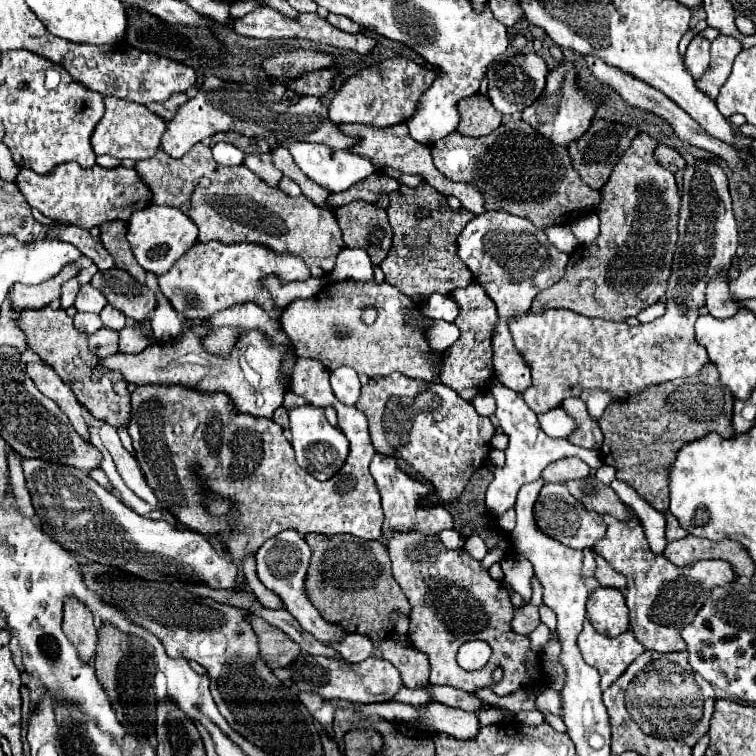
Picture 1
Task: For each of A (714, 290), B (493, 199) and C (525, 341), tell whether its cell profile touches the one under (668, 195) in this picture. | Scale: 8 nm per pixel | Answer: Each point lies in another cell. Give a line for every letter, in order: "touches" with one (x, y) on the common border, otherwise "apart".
A: apart
B: touches (600, 200)
C: touches (577, 313)

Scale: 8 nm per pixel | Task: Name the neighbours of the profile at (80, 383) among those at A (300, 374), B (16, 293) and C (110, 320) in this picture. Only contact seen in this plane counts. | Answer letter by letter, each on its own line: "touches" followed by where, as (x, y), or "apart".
A: touches (130, 409)
B: touches (32, 308)
C: apart

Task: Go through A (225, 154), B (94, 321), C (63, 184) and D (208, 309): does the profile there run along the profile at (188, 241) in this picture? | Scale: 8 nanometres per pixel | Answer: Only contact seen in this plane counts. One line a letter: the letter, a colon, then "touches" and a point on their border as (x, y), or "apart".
A: apart
B: apart
C: touches (137, 209)
D: touches (178, 260)

